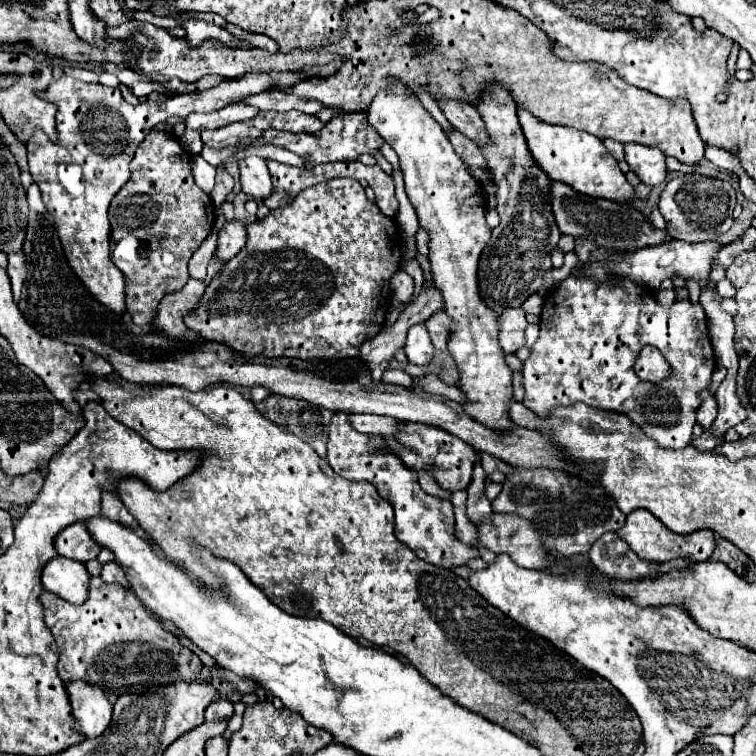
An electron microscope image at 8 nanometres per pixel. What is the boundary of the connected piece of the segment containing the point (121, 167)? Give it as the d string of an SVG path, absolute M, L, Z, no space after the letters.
M336 57L330 63L308 65L302 71L292 73L246 73L240 79L222 81L220 85L206 91L174 95L170 99L158 101L142 101L140 105L126 103L118 87L84 83L68 75L54 79L44 91L38 91L42 99L58 107L58 139L50 141L42 129L36 129L26 145L28 167L34 183L40 187L46 209L54 215L66 259L74 273L84 281L86 289L90 289L90 293L108 309L114 309L116 313L124 311L124 277L110 261L108 207L112 197L130 177L128 165L136 147L158 123L164 123L170 117L186 119L190 113L210 113L274 87L292 87L314 77L332 77L342 67L342 63L344 57Z

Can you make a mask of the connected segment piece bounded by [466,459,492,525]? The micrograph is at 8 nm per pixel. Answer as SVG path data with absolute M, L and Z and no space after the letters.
M480 459L476 463L476 473L472 477L472 485L466 489L468 491L468 503L466 503L466 515L474 525L480 525L486 517L492 515L492 505L484 495L484 477L486 473L480 467Z

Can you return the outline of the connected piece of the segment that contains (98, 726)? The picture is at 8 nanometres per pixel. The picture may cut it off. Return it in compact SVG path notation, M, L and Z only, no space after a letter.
M70 681L68 695L74 715L74 731L84 739L96 739L104 733L112 719L112 705L104 691L84 681Z

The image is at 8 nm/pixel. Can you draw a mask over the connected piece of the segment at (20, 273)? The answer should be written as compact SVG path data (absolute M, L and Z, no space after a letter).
M12 251L8 253L8 277L10 277L14 302L17 304L22 292L22 283L26 277L26 265L24 265L24 253L22 251Z

